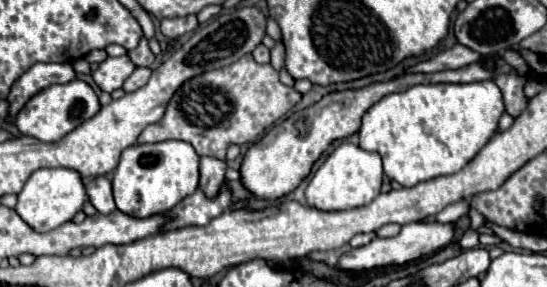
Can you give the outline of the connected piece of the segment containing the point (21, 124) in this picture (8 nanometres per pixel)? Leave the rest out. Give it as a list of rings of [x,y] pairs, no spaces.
[[[72,80],[70,84],[54,84],[38,94],[34,94],[26,106],[16,114],[16,128],[32,138],[38,138],[40,142],[58,142],[68,132],[78,128],[82,122],[92,118],[100,110],[96,92],[82,80]]]

